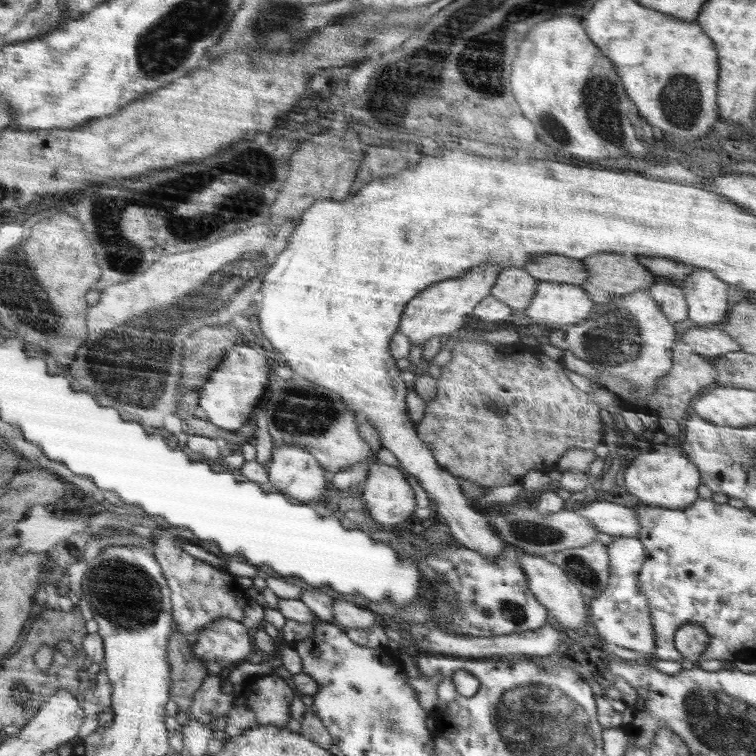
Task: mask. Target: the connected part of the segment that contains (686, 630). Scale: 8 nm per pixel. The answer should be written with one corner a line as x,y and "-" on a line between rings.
690,623
681,626
675,634
674,642
676,650
683,658
688,658
696,664
702,660
701,655
706,650
710,635
706,629
698,623

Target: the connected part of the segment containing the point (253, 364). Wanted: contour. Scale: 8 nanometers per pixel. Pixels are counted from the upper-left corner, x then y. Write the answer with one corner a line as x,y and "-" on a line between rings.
236,344
226,351
222,362
210,372
206,384
200,389
200,406
208,414
208,421
224,430
240,430
253,417
259,398
265,394
268,374
273,367
270,354
264,355
248,345

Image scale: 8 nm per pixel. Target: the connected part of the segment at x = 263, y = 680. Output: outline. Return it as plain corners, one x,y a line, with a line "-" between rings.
272,673
256,677
238,694
254,712
258,727
286,727
291,717
290,702
294,700
294,691
289,681

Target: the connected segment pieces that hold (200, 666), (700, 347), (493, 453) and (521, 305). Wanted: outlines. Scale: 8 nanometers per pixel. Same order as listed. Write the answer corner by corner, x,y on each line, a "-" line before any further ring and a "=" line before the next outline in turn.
172,630
166,651
171,668
169,699
177,703
179,710
189,713
193,696
209,671
204,662
194,658
192,643
178,630
=
697,325
688,328
679,333
679,339
690,346
694,352
709,360
728,352
740,351
740,343
716,326
=
480,337
468,341
460,341
452,347
452,358
445,366
442,367
441,376
437,382
437,396
435,400
425,404
425,414
423,420
415,426
418,438
422,440
436,463
446,469
450,474
456,478
461,477
465,480
472,481
475,484
486,487
508,486
510,484
522,483
522,479
528,472
538,470
538,472
545,472
555,470
558,460
571,449
594,450
598,444
603,442
603,423
600,417
600,409
603,407
601,403
597,402
591,394
584,393
578,390
570,378
566,376
564,368
562,368
562,360
552,359
549,353
540,353
538,350
527,350
527,348
520,350
500,343
500,341
488,341
488,339
480,339
=
509,266
500,270
490,295
520,314
526,306
530,306
538,284
539,280
530,276
524,269

